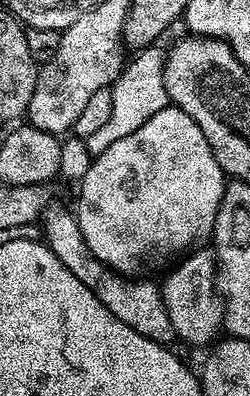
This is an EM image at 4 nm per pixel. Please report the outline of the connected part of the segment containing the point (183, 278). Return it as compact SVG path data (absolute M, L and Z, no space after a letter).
M205 246L198 247L196 250L190 251L180 262L174 263L168 272L169 277L166 278L165 284L160 285L160 290L171 318L174 337L178 341L186 340L189 344L206 343L205 345L208 345L210 342L216 341L223 328L225 310L217 290L217 261L212 251Z

